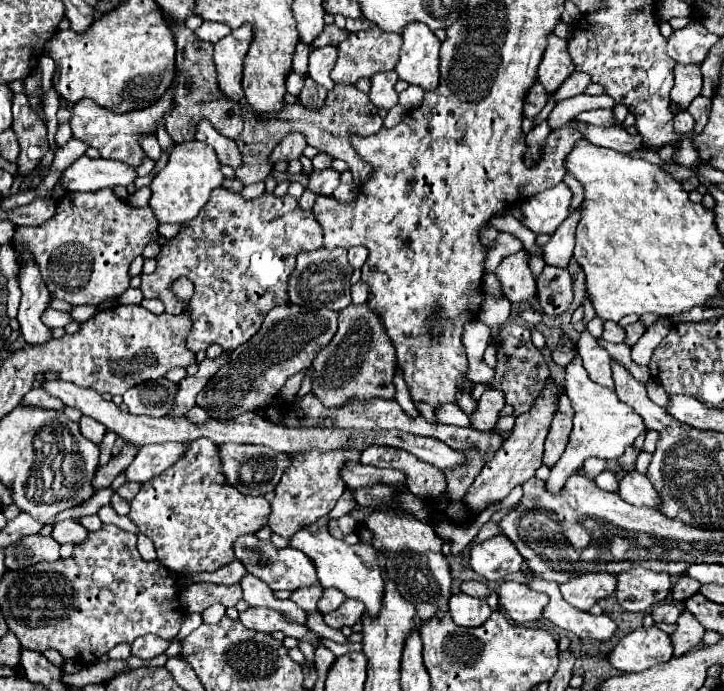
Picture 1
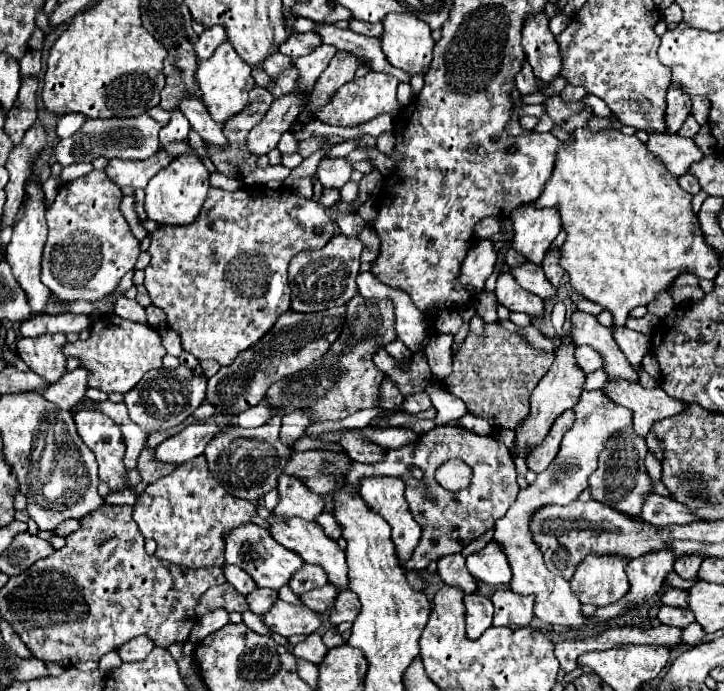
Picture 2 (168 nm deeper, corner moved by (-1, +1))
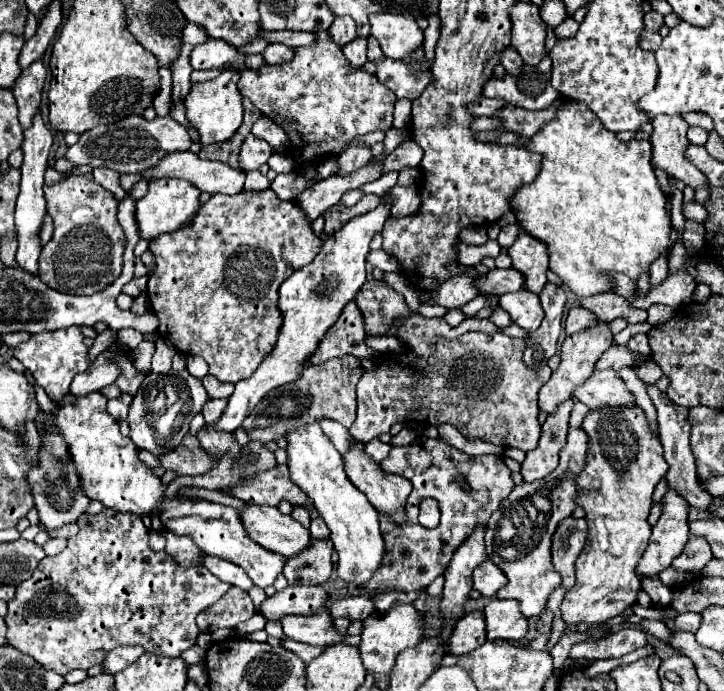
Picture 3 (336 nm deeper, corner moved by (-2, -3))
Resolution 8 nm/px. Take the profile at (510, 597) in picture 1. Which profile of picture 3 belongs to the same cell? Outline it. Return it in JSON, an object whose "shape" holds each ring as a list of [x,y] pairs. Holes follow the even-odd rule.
{"shape":[[[494,598],[484,608],[486,638],[488,640],[522,640],[528,632],[528,620],[520,616],[520,604],[516,600]]]}

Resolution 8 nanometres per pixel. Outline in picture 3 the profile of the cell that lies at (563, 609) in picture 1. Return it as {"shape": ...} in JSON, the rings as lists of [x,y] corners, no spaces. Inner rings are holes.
{"shape":[[[582,428],[568,430],[566,446],[560,450],[558,468],[536,482],[518,484],[500,508],[490,516],[486,526],[486,552],[488,558],[506,574],[508,584],[496,592],[500,600],[518,600],[520,612],[526,618],[538,618],[548,604],[548,596],[560,584],[560,574],[552,566],[552,534],[558,524],[568,518],[576,504],[576,486],[572,480],[584,468],[584,452],[588,450],[588,436]]]}

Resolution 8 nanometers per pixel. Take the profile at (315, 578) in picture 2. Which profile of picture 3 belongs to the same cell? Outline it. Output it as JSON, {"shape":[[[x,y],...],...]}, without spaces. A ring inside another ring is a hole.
{"shape":[[[312,540],[312,544],[286,560],[284,576],[288,584],[324,584],[332,572],[332,540]]]}

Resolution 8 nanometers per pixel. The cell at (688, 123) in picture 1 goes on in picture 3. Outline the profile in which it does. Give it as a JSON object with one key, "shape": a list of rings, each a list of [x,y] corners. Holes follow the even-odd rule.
{"shape":[[[688,128],[688,140],[690,140],[690,144],[704,146],[708,140],[708,132],[702,128]]]}

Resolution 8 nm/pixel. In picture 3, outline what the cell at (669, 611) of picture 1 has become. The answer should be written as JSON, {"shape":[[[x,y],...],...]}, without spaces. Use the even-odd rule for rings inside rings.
{"shape":[[[690,612],[678,614],[678,616],[676,616],[676,628],[694,634],[694,632],[700,628],[700,620],[702,620],[700,614],[690,614]]]}

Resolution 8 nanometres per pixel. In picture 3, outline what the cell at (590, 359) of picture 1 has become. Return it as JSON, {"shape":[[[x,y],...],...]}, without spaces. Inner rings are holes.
{"shape":[[[575,402],[574,408],[570,415],[569,427],[579,428],[581,427],[584,417],[589,412],[589,408],[581,402]]]}

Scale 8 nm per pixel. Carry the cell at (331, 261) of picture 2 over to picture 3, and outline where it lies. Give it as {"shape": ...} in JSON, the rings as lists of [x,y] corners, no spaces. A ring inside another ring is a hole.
{"shape":[[[384,194],[380,198],[380,204],[372,212],[352,218],[350,222],[342,226],[342,230],[326,238],[320,252],[312,260],[312,264],[296,270],[288,280],[284,280],[284,284],[280,286],[280,300],[278,300],[278,306],[282,312],[282,328],[278,334],[278,342],[274,350],[270,352],[270,356],[264,358],[262,364],[256,368],[256,372],[248,380],[242,380],[236,384],[236,390],[230,396],[228,408],[224,410],[220,420],[212,424],[214,428],[234,432],[240,426],[240,422],[248,416],[248,412],[270,390],[290,384],[302,376],[302,370],[308,358],[316,352],[324,334],[332,328],[342,308],[350,300],[354,300],[356,292],[364,284],[366,280],[364,266],[366,266],[366,256],[370,252],[368,244],[374,234],[382,232],[384,222],[390,218],[390,206],[392,206],[392,198]]]}

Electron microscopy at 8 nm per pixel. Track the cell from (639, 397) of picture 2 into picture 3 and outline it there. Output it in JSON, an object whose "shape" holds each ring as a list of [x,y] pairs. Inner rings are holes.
{"shape":[[[594,370],[584,384],[576,386],[574,398],[588,408],[634,406],[634,396],[628,392],[616,370]]]}

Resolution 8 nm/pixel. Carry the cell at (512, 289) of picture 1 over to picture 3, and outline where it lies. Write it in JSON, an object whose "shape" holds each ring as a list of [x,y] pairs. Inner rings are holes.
{"shape":[[[512,292],[500,296],[500,306],[510,314],[512,322],[524,328],[526,332],[534,332],[544,320],[544,310],[540,308],[540,298],[532,292]]]}

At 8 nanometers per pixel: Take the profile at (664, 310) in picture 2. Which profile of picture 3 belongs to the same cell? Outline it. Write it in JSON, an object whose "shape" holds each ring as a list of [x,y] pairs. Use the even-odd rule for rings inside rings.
{"shape":[[[658,256],[650,264],[650,286],[660,284],[662,280],[666,280],[666,276],[668,276],[668,258],[666,256]]]}

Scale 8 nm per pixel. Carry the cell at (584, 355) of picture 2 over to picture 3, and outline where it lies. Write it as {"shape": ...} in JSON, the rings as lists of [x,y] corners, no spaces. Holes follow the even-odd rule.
{"shape":[[[612,346],[608,352],[604,352],[604,356],[600,358],[600,362],[596,364],[596,370],[620,370],[624,366],[634,366],[640,360],[640,356],[636,352],[632,352],[626,346]]]}

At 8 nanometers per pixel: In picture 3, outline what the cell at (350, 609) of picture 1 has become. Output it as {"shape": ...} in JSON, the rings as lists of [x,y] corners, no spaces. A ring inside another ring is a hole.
{"shape":[[[416,438],[410,446],[392,448],[388,458],[382,460],[380,466],[386,474],[398,474],[402,478],[408,478],[414,490],[406,500],[406,516],[402,522],[396,524],[392,516],[380,514],[378,522],[386,554],[378,570],[366,582],[362,594],[340,598],[328,606],[333,619],[344,617],[348,620],[366,620],[377,611],[372,598],[378,592],[414,592],[426,588],[446,570],[452,554],[472,534],[472,528],[476,528],[476,524],[486,526],[488,516],[492,516],[492,512],[500,506],[500,500],[504,500],[514,488],[510,470],[504,466],[502,458],[468,456],[440,438]],[[462,480],[470,486],[470,490],[462,488]],[[422,498],[434,498],[440,506],[440,524],[428,532],[424,532],[424,526],[418,524],[418,506]]]}

